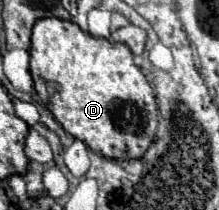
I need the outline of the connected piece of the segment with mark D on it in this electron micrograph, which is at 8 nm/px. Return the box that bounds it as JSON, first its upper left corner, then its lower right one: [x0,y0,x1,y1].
[30,19,158,159]

